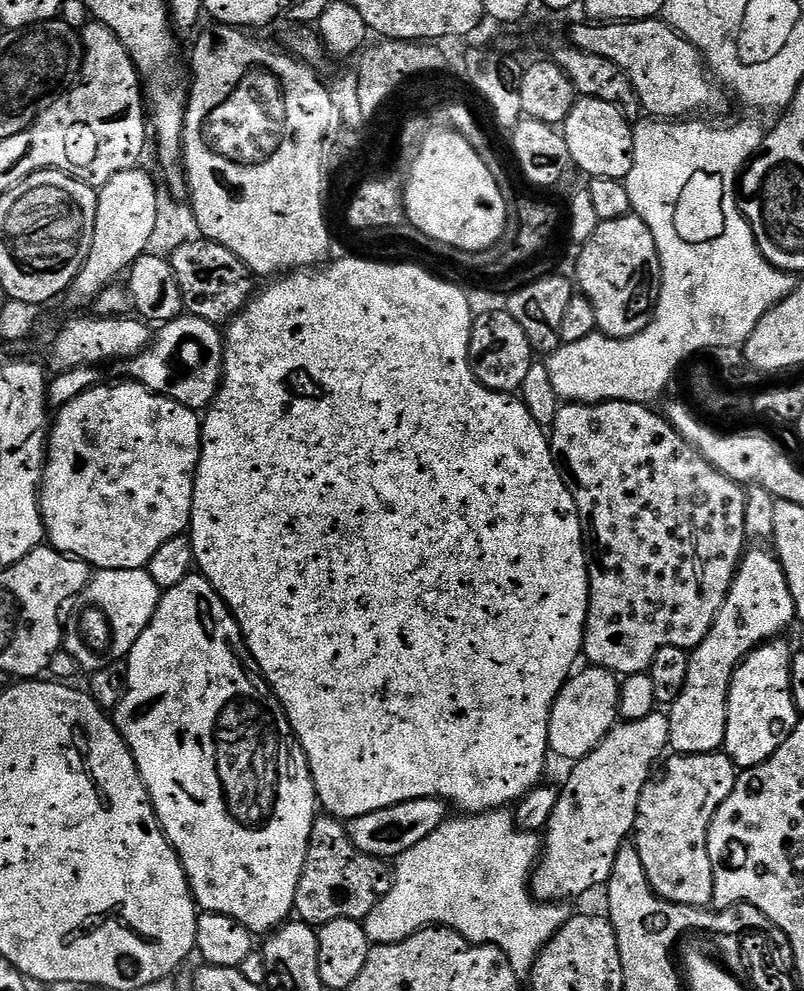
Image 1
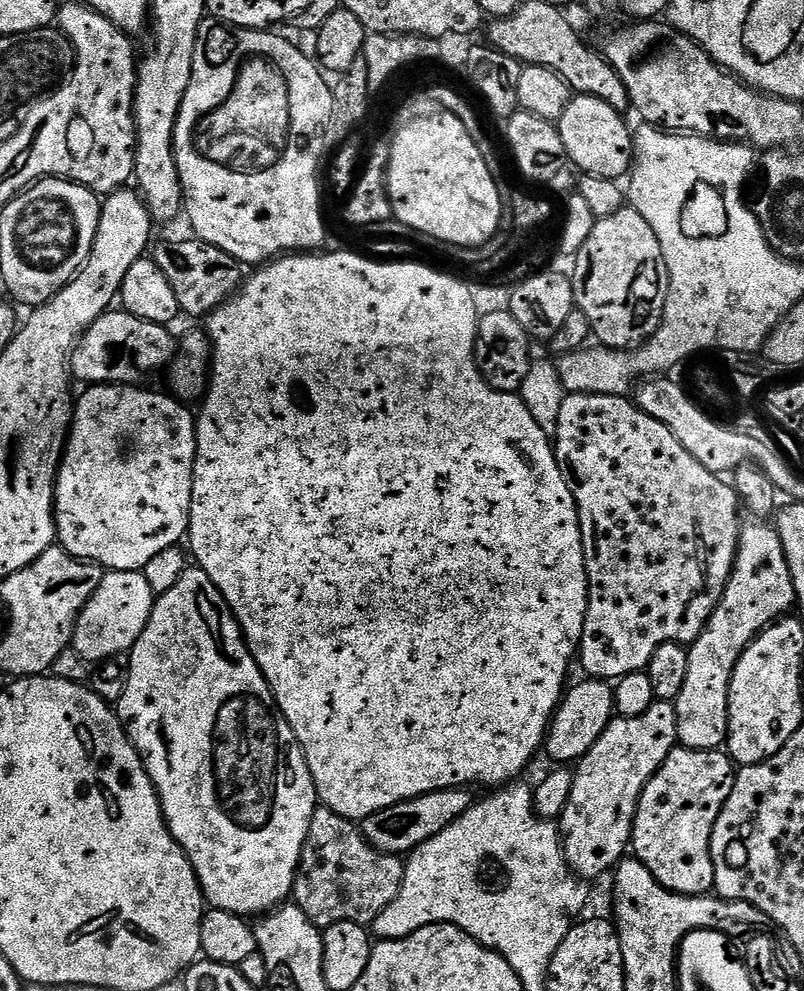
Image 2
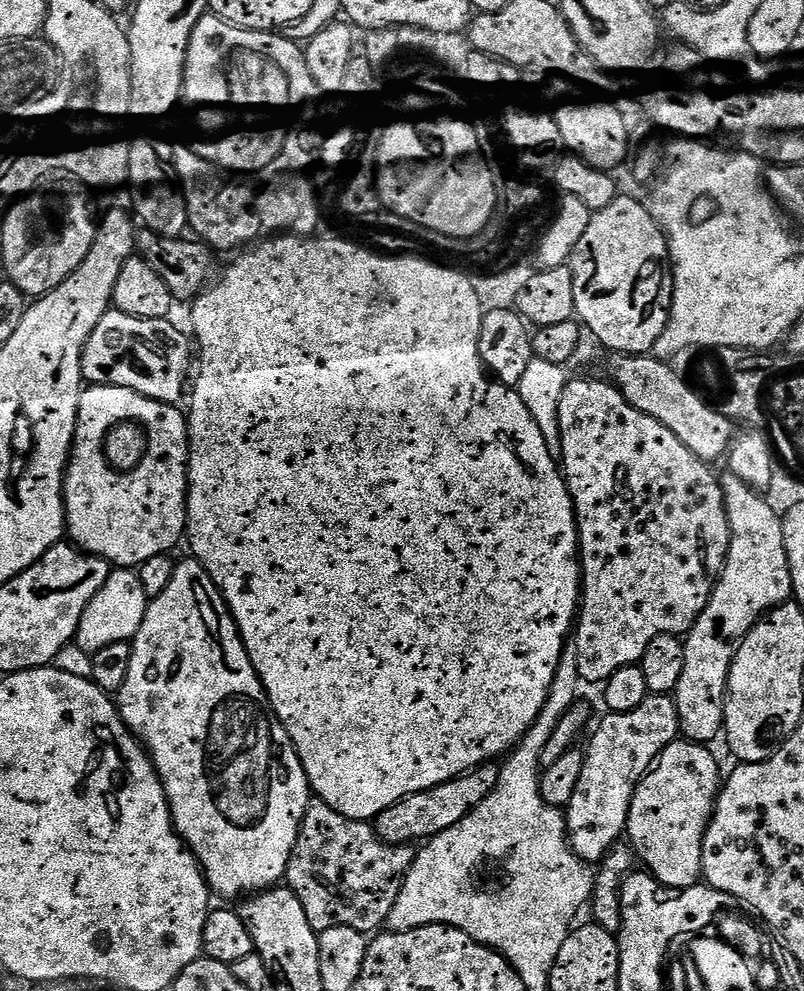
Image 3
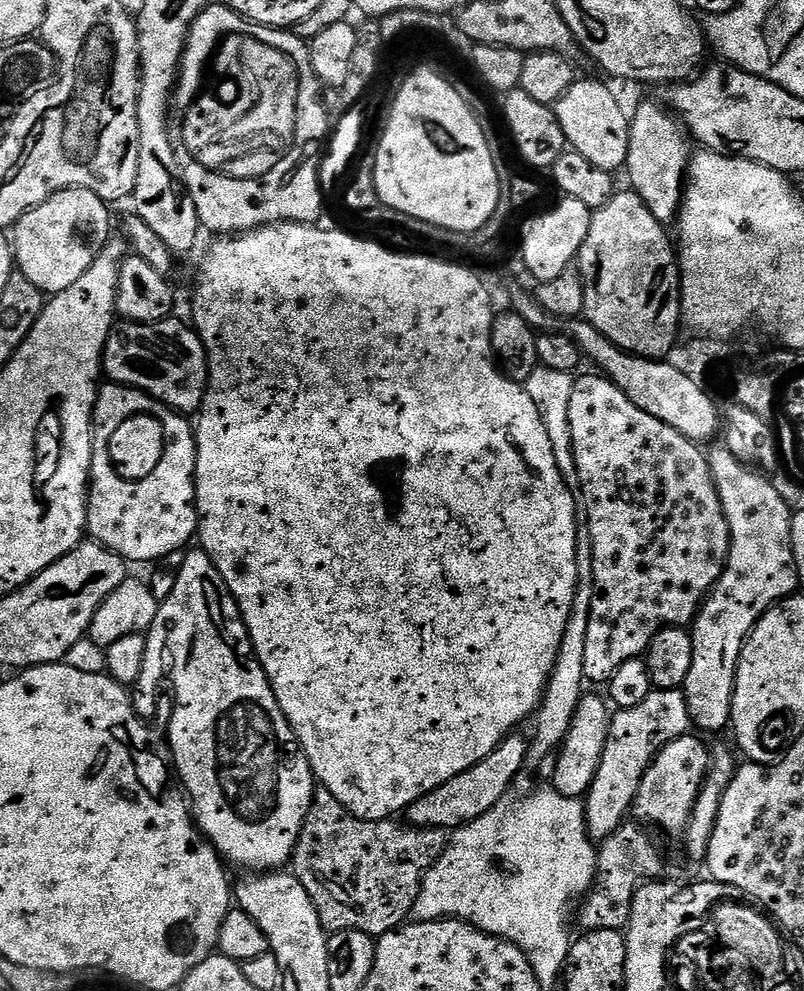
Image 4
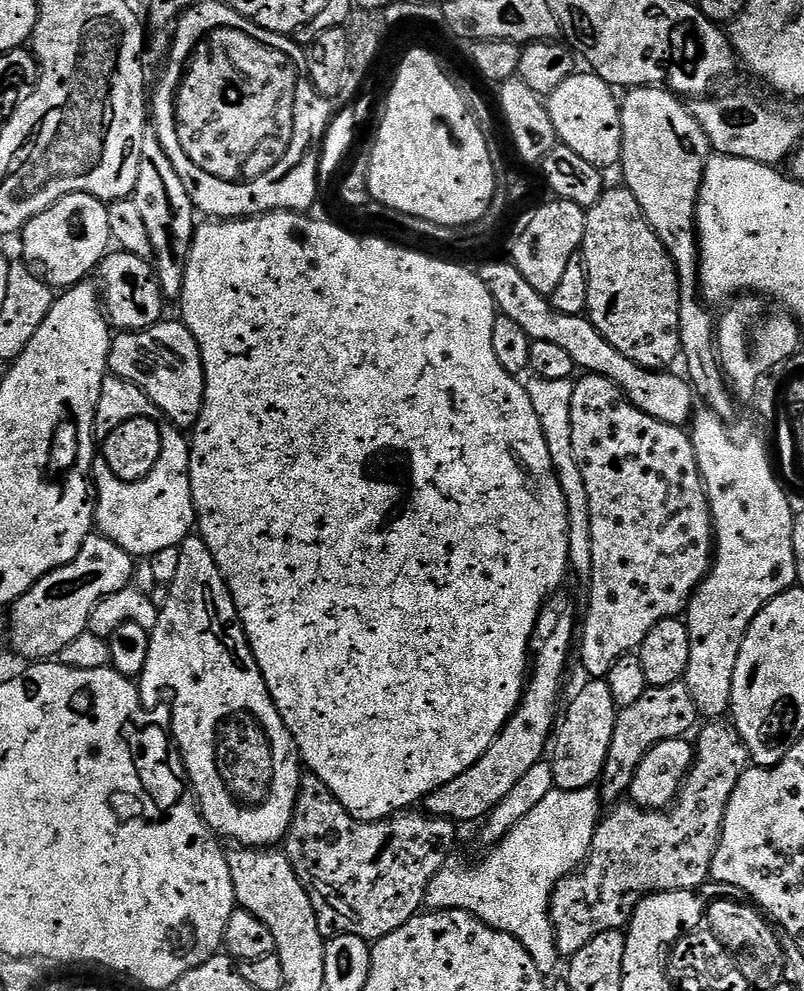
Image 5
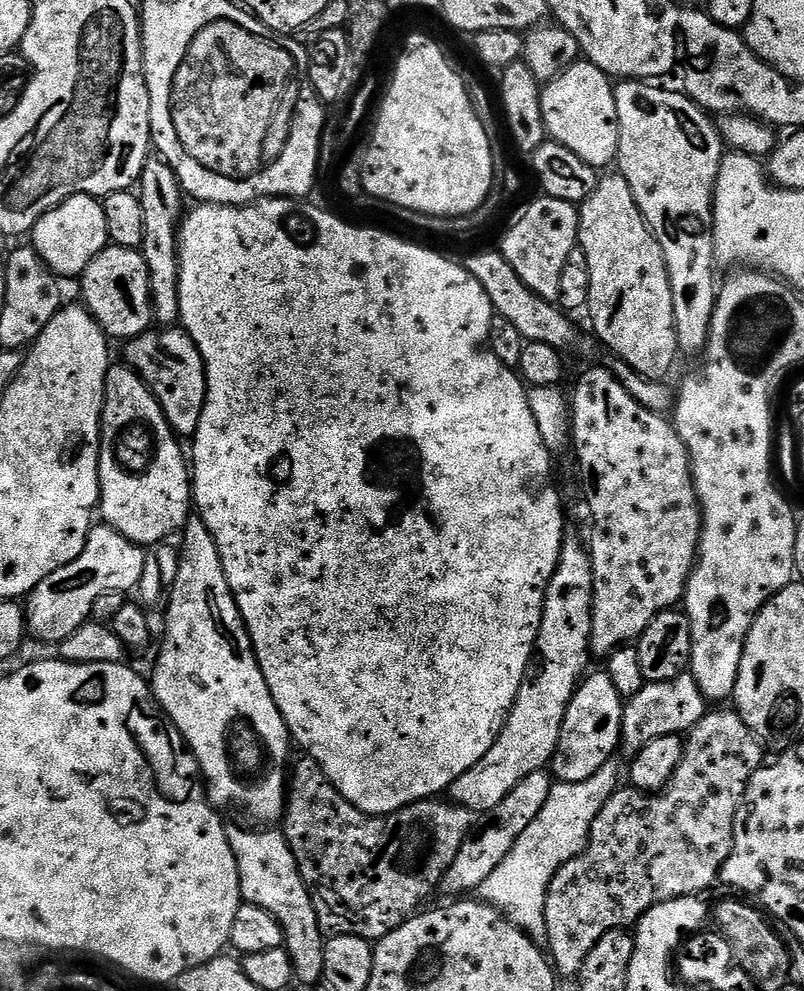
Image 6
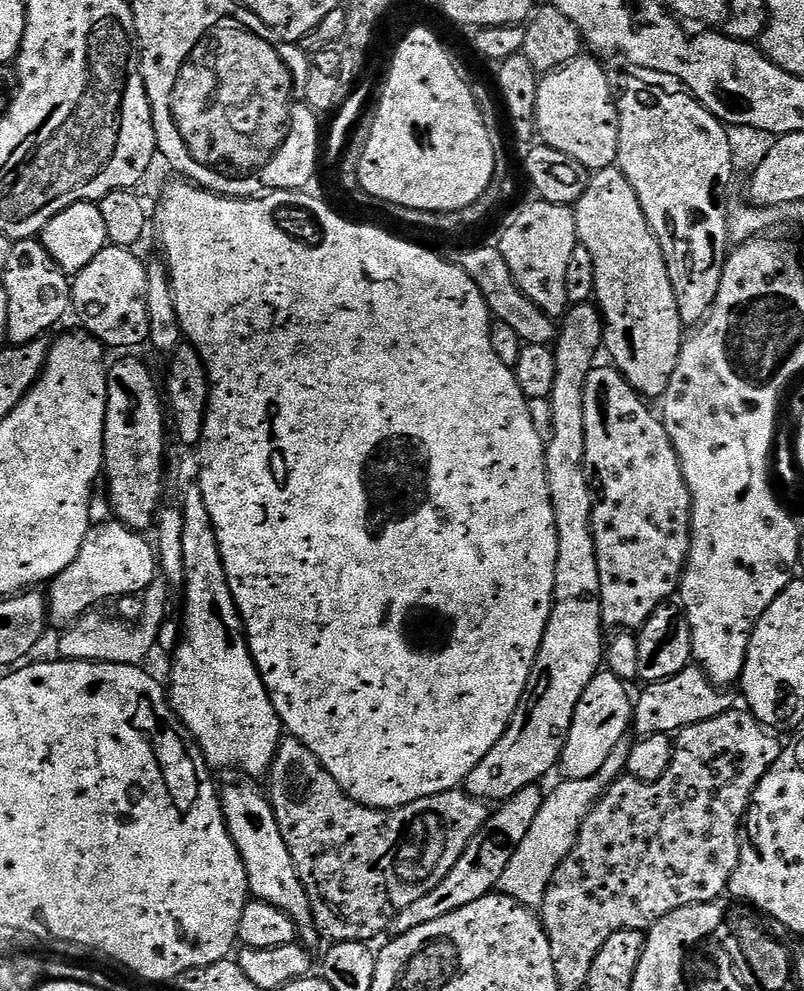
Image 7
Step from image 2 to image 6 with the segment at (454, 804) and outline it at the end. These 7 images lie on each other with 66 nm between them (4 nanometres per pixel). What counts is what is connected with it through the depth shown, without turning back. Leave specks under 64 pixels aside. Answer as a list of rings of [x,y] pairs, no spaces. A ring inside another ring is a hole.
[[[572,534],[565,535],[564,545],[560,551],[560,561],[556,573],[550,578],[548,589],[544,595],[542,622],[536,635],[536,647],[532,663],[528,665],[528,673],[524,676],[522,686],[516,695],[514,706],[508,712],[506,722],[490,750],[462,778],[458,778],[447,790],[446,796],[451,803],[461,804],[473,814],[483,814],[494,810],[518,782],[530,778],[530,774],[543,772],[552,763],[552,755],[558,746],[558,738],[562,734],[562,722],[566,718],[566,710],[570,706],[570,698],[576,692],[576,685],[589,671],[590,630],[592,629],[592,595],[594,594],[594,574],[592,573],[592,557],[589,549]]]

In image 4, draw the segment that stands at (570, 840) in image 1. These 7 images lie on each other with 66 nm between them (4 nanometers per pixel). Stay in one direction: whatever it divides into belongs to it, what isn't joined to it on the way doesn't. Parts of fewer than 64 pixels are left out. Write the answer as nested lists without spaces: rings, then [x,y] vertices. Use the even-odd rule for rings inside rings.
[[[678,688],[654,690],[643,702],[638,702],[638,706],[621,708],[611,713],[602,762],[598,762],[598,774],[594,774],[594,782],[588,788],[584,800],[588,835],[593,841],[605,840],[629,819],[636,803],[638,786],[656,755],[667,744],[674,742],[674,738],[689,735],[689,732],[686,698]]]

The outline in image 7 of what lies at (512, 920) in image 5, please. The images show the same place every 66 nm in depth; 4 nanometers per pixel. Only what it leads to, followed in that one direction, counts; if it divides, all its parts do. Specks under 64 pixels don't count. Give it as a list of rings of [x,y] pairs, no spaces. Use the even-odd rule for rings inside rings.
[[[628,742],[614,746],[614,750],[610,750],[610,758],[606,758],[606,766],[602,766],[598,774],[581,780],[561,779],[560,785],[552,793],[549,791],[545,795],[542,810],[538,810],[538,818],[534,818],[534,826],[530,826],[526,838],[522,838],[522,846],[514,850],[514,858],[510,858],[510,866],[506,866],[502,874],[499,887],[503,895],[514,897],[530,909],[539,909],[554,878],[554,870],[558,870],[558,866],[576,845],[586,814],[590,814],[590,810],[600,801],[600,795],[615,780],[625,775],[631,749],[632,744]]]

